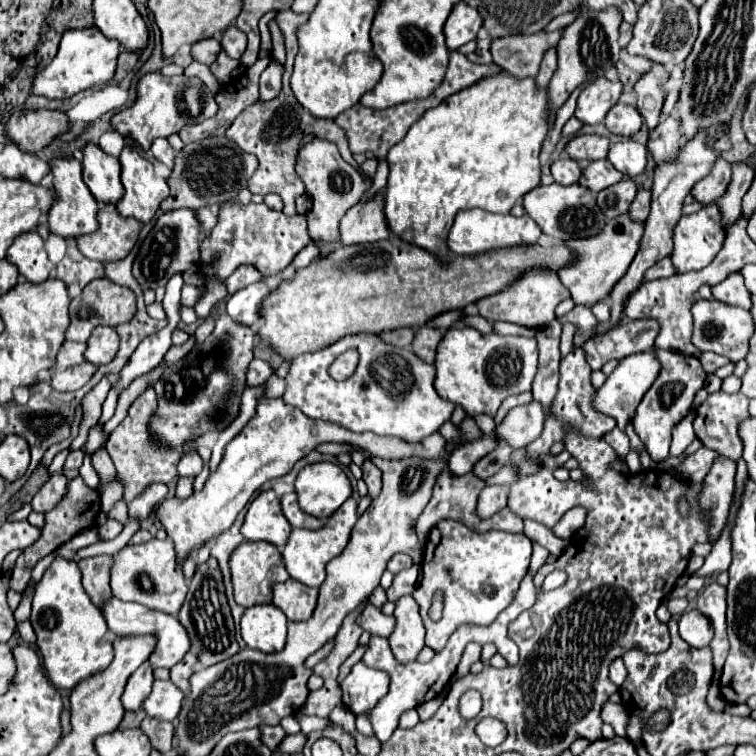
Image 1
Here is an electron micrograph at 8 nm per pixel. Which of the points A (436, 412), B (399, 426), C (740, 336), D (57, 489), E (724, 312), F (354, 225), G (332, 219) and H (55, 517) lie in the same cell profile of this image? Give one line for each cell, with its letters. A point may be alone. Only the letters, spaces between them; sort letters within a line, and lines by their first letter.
A B
C E
D
F
G
H

